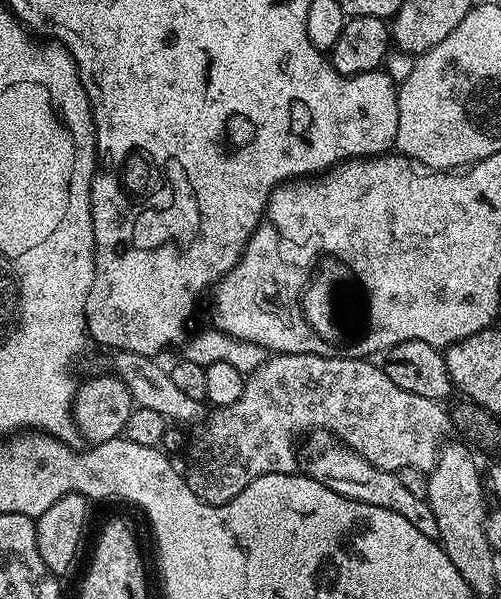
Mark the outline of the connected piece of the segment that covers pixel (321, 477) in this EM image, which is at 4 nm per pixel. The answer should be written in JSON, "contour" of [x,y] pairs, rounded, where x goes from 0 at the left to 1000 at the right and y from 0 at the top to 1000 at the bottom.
{"contour":[[[639,721],[615,736],[617,751],[605,756],[605,783],[621,800],[645,806],[661,820],[685,826],[695,836],[733,840],[741,846],[764,846],[772,853],[788,853],[788,860],[804,860],[820,880],[844,886],[844,893],[876,898],[876,873],[868,873],[868,860],[854,836],[836,826],[820,826],[804,806],[796,806],[792,790],[774,790],[717,761],[707,750],[665,735],[655,723]]]}

